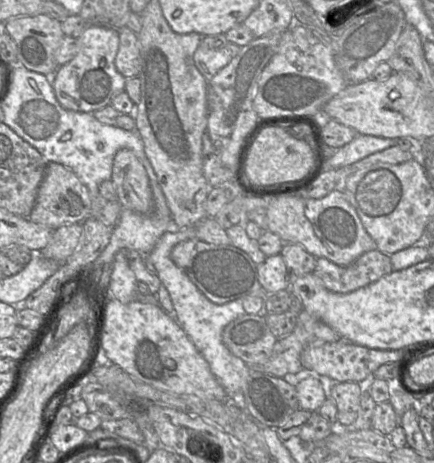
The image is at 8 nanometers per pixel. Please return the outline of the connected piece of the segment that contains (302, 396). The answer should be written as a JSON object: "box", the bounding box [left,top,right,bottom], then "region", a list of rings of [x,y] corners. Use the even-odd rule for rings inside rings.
{"box":[283,370,326,412],"region":[[[303,370],[299,374],[285,375],[283,379],[295,386],[300,409],[316,412],[326,399],[325,383],[314,374]]]}

